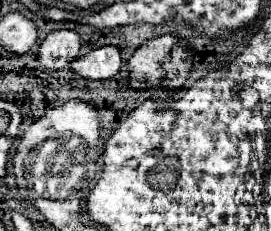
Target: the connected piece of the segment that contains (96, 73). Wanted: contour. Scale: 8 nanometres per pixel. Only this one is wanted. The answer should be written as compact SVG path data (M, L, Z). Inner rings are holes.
M102 46L96 50L90 50L82 58L76 58L70 64L70 70L76 72L80 78L88 80L110 80L120 70L120 48L114 46Z

